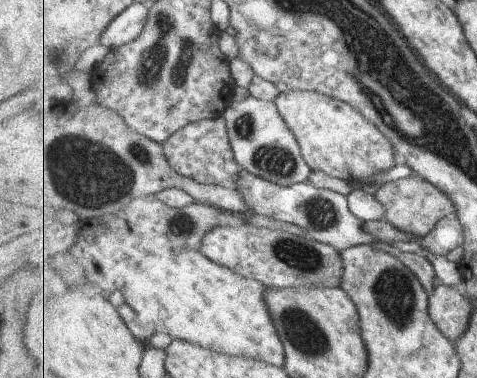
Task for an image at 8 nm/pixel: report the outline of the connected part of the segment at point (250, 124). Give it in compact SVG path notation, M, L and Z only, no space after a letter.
M253 95L239 101L232 100L223 117L228 124L234 157L241 168L283 186L309 180L312 167L305 160L296 134L285 122L275 101L262 101Z

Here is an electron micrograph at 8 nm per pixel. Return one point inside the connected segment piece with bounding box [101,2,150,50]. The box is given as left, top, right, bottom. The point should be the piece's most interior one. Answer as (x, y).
(127, 27)

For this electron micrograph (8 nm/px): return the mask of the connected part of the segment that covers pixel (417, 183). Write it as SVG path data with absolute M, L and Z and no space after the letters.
M411 174L409 177L386 184L377 194L387 209L385 220L395 225L398 229L411 233L414 237L427 236L436 224L445 217L457 215L457 207L453 199L444 193L432 182L426 181L419 174Z

